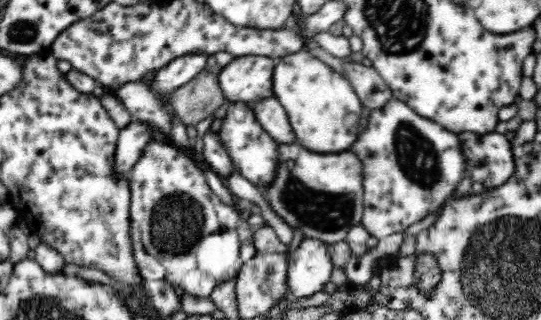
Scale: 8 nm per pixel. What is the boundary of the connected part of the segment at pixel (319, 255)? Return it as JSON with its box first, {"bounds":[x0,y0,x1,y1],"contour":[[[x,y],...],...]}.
{"bounds":[288,238,334,298],"contour":[[[303,238],[299,246],[289,253],[288,259],[288,284],[293,298],[311,297],[317,291],[323,289],[323,285],[330,281],[331,272],[334,269],[330,251],[330,245],[319,239]]]}

